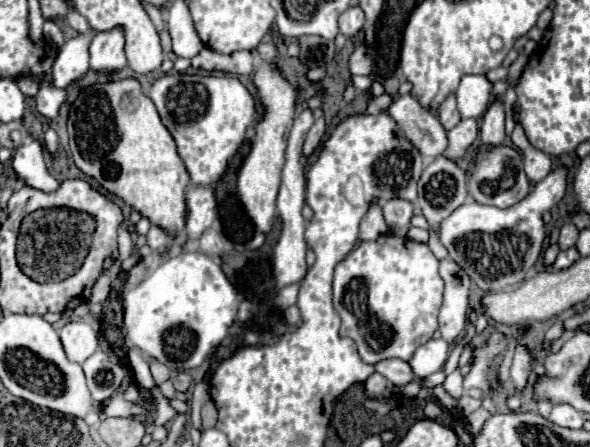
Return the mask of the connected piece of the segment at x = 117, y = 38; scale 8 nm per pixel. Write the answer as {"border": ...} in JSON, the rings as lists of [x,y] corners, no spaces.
{"border":[[[113,28],[109,32],[97,32],[89,46],[91,70],[99,74],[113,74],[123,70],[127,66],[123,46],[125,38],[119,28]]]}

